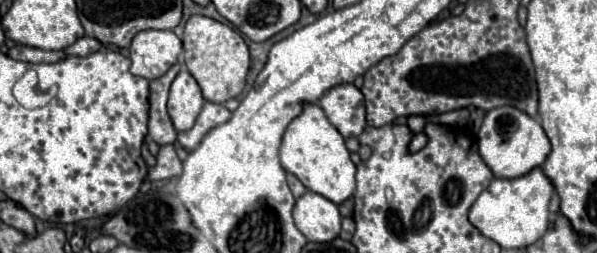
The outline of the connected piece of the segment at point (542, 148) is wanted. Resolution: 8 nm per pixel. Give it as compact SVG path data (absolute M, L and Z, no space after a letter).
M511 105L491 109L485 115L485 121L483 121L477 137L479 137L479 153L481 153L483 161L495 173L495 177L505 177L505 179L521 177L521 175L529 173L531 169L543 165L543 161L547 159L547 155L551 151L551 145L549 145L549 139L547 139L543 127L533 117L529 117L527 113L523 113L521 109L515 109Z

